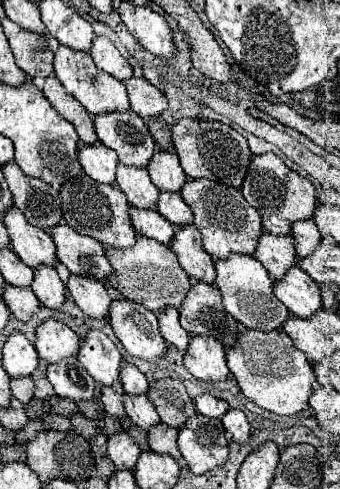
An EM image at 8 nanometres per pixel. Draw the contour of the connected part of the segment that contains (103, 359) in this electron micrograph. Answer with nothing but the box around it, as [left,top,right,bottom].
[76,330,122,386]

